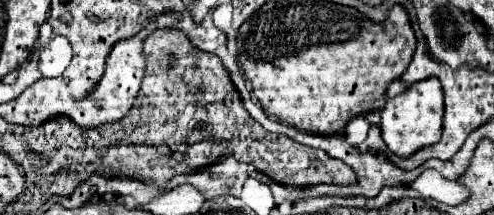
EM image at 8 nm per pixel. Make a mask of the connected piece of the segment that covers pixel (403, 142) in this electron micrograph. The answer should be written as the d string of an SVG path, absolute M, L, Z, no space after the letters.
M425 79L411 87L407 87L397 97L389 99L385 109L381 111L381 137L387 147L399 157L411 157L415 151L435 145L441 139L441 123L443 123L443 89L439 79Z

